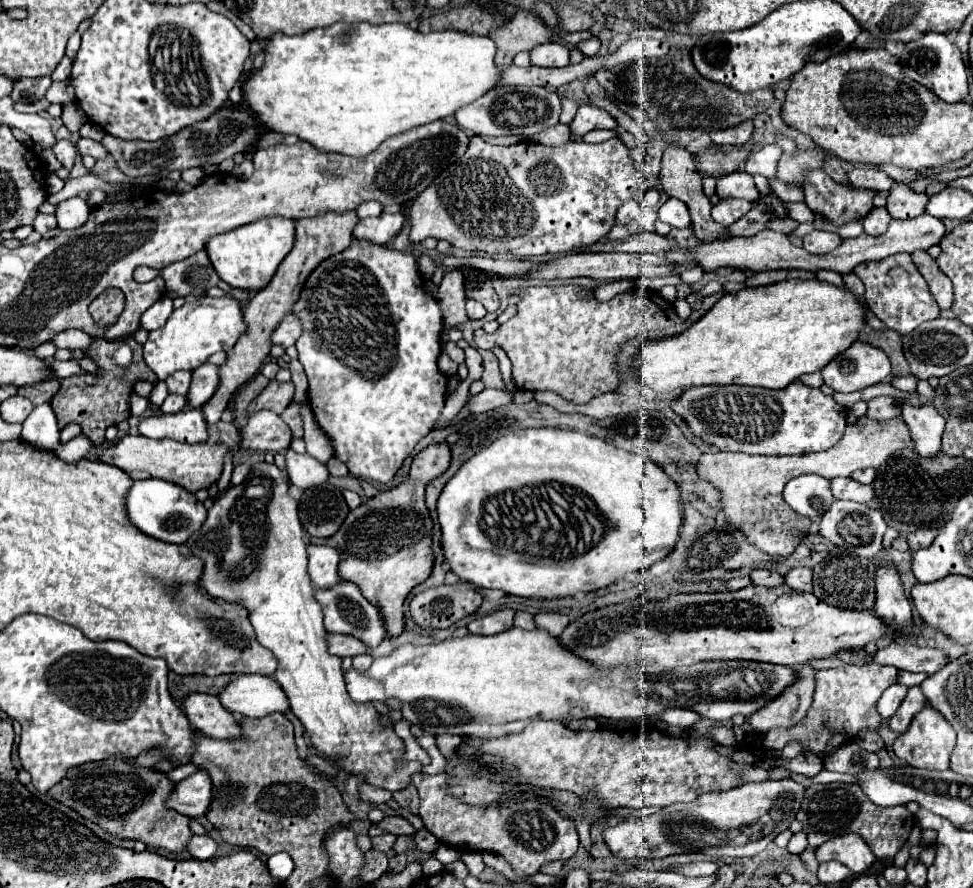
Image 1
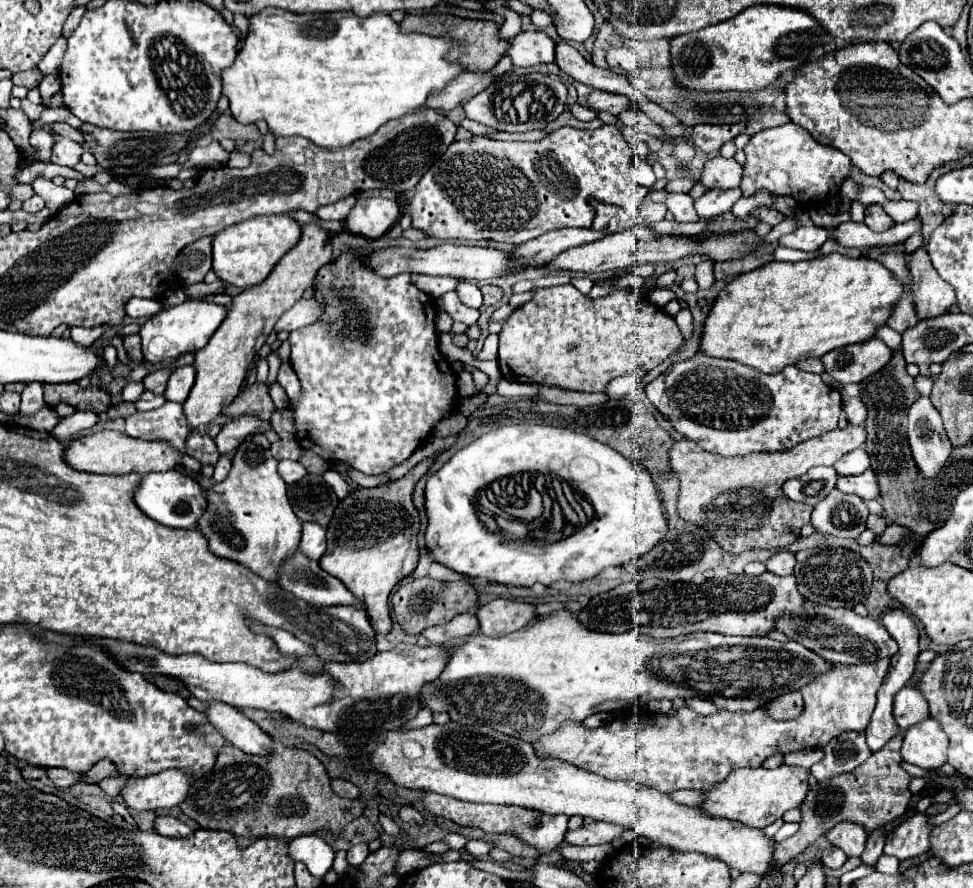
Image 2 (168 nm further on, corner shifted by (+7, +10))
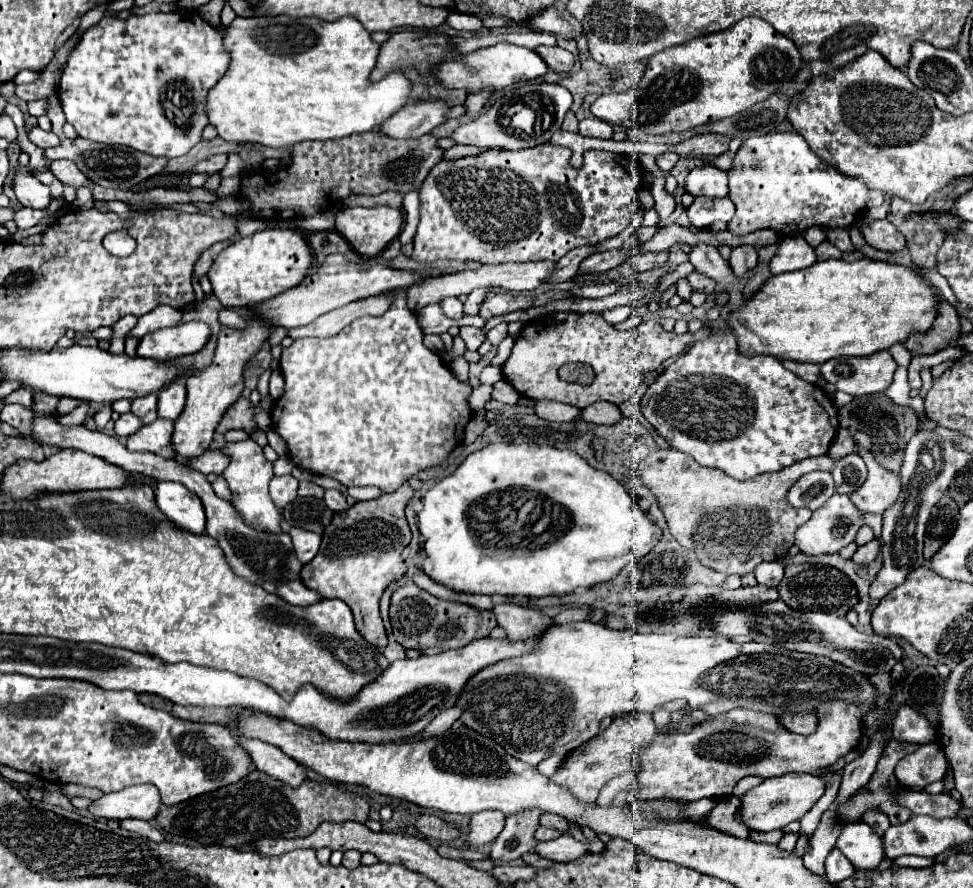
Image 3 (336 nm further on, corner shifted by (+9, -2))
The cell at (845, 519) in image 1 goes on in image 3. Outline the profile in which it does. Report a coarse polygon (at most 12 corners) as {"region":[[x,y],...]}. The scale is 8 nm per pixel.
{"region":[[834,494],[802,528],[796,544],[810,556],[854,542],[862,512]]}

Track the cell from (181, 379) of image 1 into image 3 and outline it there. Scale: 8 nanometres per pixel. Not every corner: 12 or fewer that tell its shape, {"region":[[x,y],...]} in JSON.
{"region":[[154,392],[132,400],[132,412],[144,424],[158,418]]}

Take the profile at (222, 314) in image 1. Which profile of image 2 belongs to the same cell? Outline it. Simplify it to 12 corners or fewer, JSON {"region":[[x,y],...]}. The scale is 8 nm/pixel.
{"region":[[206,300],[164,308],[140,328],[150,364],[208,344],[226,308]]}

